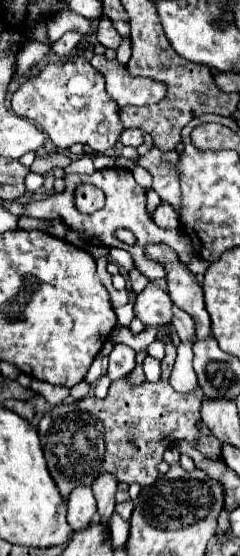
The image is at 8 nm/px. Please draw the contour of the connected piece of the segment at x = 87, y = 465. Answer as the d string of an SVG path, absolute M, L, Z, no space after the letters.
M161 327L157 338L165 341L165 359L161 361L161 379L157 383L129 385L125 379L113 381L105 399L89 395L85 399L63 403L45 413L39 421L37 433L43 445L43 453L63 499L79 485L91 485L101 473L117 475L121 483L139 483L141 487L151 485L157 477L157 465L163 461L163 451L179 439L187 439L197 451L209 459L223 459L219 439L213 435L201 435L197 423L201 421L201 399L203 389L195 393L175 393L167 377L171 365L175 365L177 349L173 345L169 330Z

